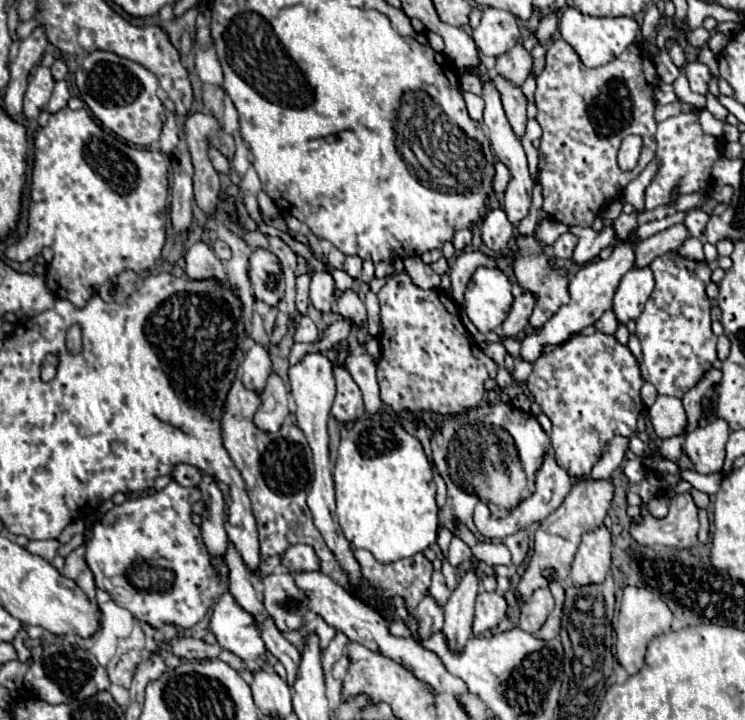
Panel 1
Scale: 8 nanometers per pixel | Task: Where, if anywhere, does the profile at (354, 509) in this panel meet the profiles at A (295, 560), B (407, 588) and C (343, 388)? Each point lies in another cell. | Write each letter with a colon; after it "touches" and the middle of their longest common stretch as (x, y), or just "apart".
A: apart
B: touches (385, 562)
C: touches (357, 420)

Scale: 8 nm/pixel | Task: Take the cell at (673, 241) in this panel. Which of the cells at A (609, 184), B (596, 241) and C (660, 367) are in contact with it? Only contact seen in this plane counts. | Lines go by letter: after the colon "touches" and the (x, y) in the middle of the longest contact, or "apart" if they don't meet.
A: apart
B: apart
C: touches (663, 254)

